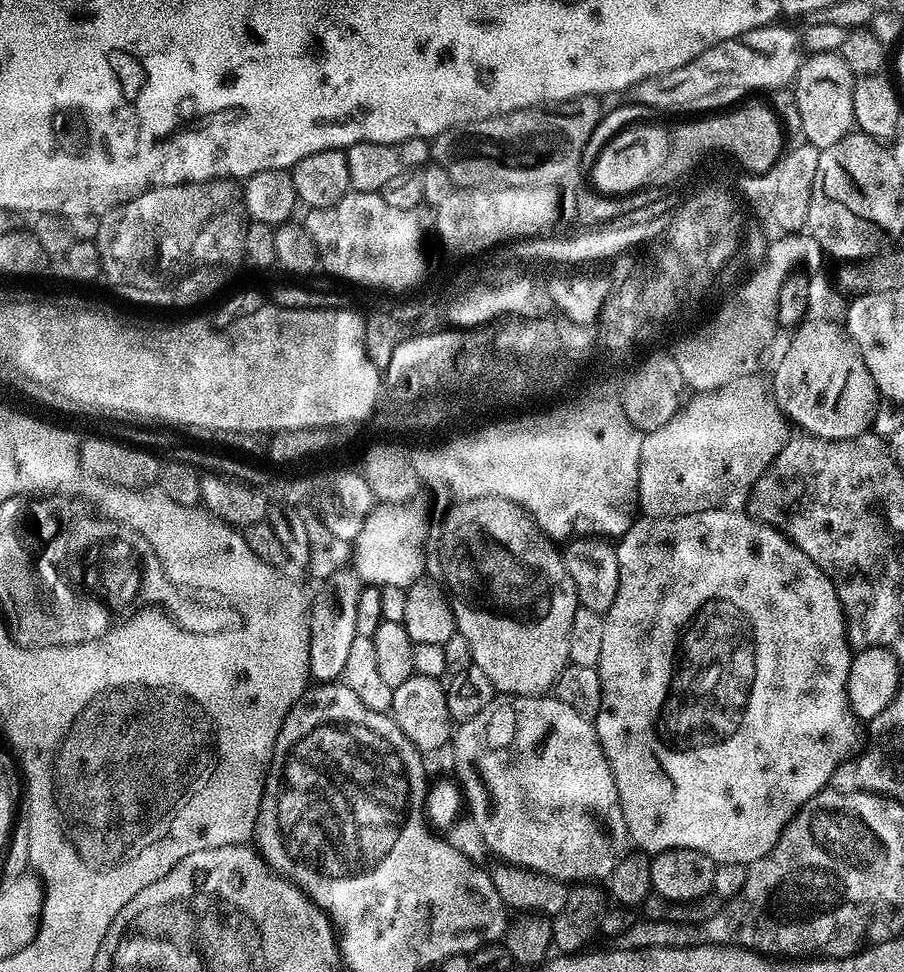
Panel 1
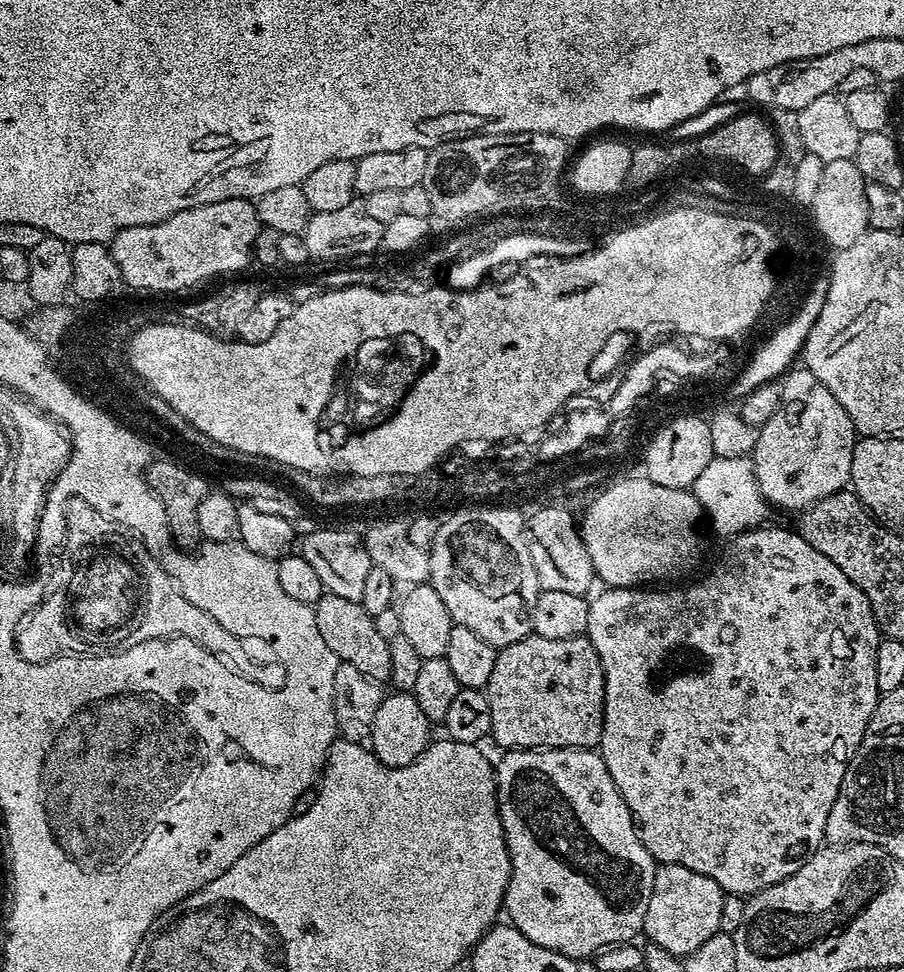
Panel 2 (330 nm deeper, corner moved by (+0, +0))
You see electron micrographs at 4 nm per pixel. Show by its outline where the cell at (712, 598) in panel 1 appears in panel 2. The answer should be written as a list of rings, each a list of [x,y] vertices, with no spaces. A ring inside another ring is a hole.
[[[761,526],[751,528],[749,532],[743,532],[737,536],[731,537],[727,541],[728,549],[721,554],[716,560],[716,565],[709,570],[708,576],[701,580],[696,580],[693,584],[688,584],[685,588],[668,588],[665,592],[655,592],[657,589],[652,586],[641,586],[638,588],[609,588],[605,587],[604,592],[597,591],[591,597],[588,606],[588,630],[587,638],[598,650],[598,658],[602,662],[604,671],[604,725],[602,726],[602,738],[600,739],[599,753],[600,757],[606,762],[606,770],[610,770],[610,778],[614,778],[614,786],[622,794],[626,806],[632,812],[632,818],[638,825],[640,841],[646,846],[646,850],[652,855],[652,859],[660,864],[677,864],[686,866],[686,870],[698,870],[698,874],[706,874],[706,878],[714,878],[718,886],[725,894],[734,896],[743,896],[745,898],[755,897],[757,892],[761,892],[766,886],[774,886],[794,870],[798,870],[802,861],[813,850],[821,847],[825,843],[824,831],[826,830],[826,818],[830,818],[830,806],[834,806],[834,798],[838,798],[838,790],[842,786],[842,778],[846,774],[848,764],[852,760],[852,755],[858,750],[862,738],[866,734],[866,726],[878,706],[882,693],[878,690],[878,682],[874,671],[874,654],[878,650],[882,639],[882,633],[876,624],[876,619],[872,613],[870,602],[826,554],[818,554],[806,538],[800,536],[799,531],[788,528],[772,528],[773,526]]]

